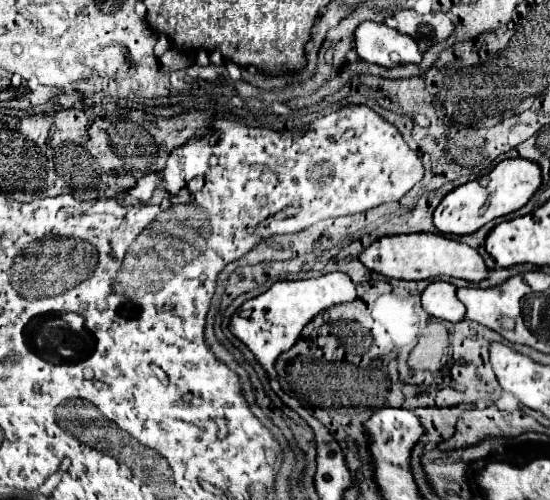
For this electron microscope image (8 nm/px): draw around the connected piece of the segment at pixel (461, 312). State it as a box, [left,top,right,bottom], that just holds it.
[421,281,465,321]

